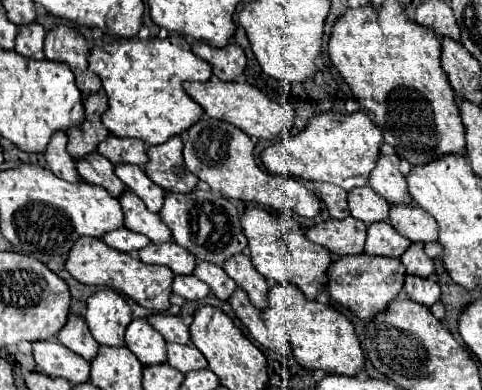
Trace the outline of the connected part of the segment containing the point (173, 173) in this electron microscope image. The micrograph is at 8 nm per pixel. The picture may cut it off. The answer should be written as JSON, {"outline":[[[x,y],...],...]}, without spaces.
{"outline":[[[179,136],[169,138],[165,144],[149,148],[149,162],[145,164],[145,174],[161,186],[165,192],[193,192],[197,178],[183,166],[183,142]]]}

